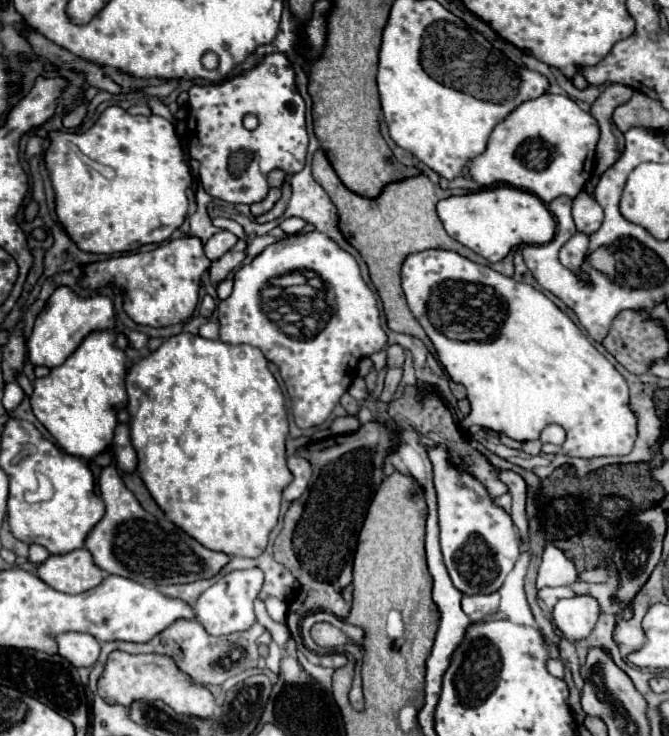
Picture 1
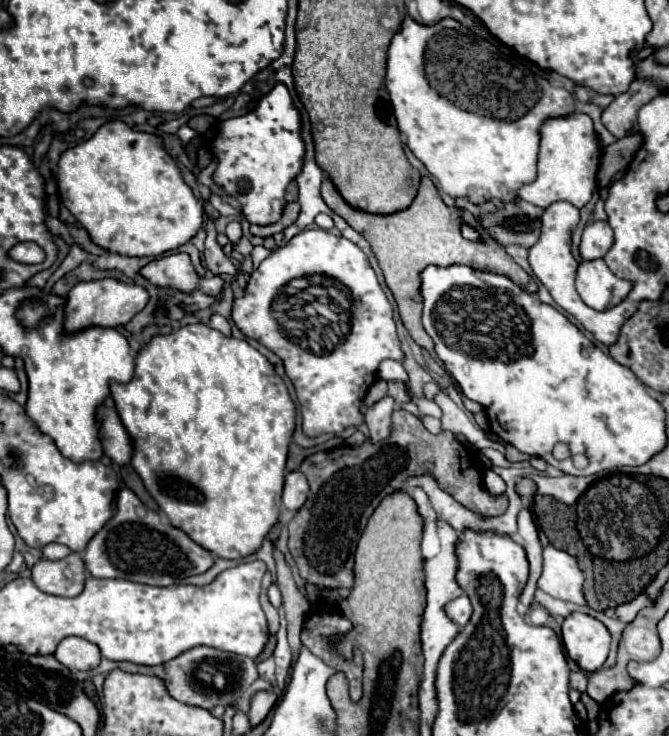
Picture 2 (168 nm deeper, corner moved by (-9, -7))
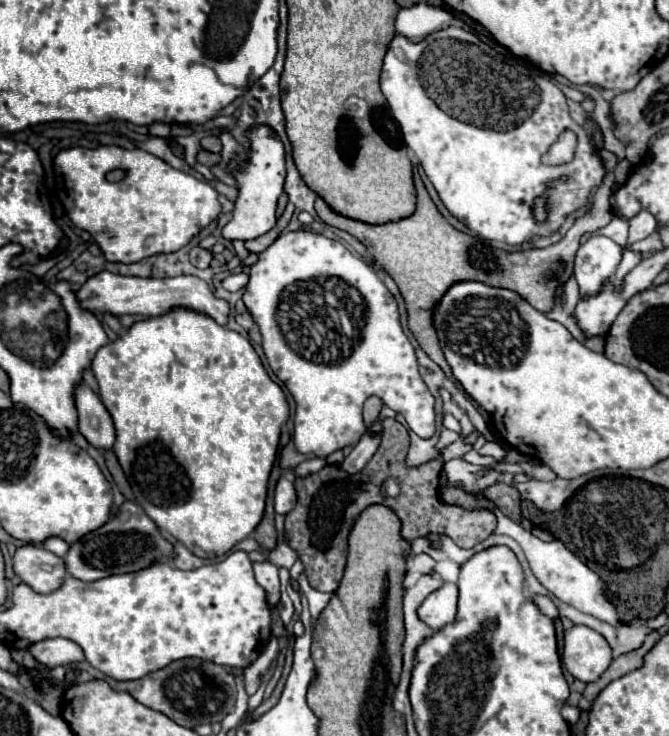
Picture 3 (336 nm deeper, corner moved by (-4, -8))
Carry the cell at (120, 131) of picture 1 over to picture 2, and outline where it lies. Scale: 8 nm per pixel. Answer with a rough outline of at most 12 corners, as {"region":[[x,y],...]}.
{"region":[[106,122],[58,192],[120,256],[176,251],[202,206],[160,136]]}

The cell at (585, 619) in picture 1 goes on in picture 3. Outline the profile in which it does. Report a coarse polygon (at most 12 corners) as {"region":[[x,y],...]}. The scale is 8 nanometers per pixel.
{"region":[[585,625],[565,631],[563,663],[575,679],[597,681],[611,647]]}

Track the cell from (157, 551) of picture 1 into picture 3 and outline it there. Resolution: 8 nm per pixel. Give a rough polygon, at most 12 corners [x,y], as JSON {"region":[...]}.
{"region":[[139,505],[69,547],[75,579],[139,571],[173,545]]}

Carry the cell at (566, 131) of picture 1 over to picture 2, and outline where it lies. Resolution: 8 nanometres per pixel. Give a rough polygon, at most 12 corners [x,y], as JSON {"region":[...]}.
{"region":[[592,118],[542,122],[538,176],[518,196],[590,202],[600,166]]}

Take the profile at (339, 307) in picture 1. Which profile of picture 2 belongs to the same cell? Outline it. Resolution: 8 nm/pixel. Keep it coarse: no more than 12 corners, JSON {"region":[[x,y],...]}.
{"region":[[302,230],[232,320],[282,358],[302,430],[364,420],[404,358],[366,254]]}

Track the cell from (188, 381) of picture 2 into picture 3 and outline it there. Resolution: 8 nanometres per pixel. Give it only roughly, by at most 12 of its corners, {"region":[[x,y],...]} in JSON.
{"region":[[173,307],[91,371],[137,505],[225,555],[289,417],[251,343]]}

